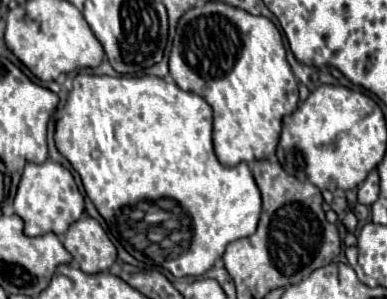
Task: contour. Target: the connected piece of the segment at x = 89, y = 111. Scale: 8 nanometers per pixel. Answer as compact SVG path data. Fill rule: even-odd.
M76 75L74 77L74 89L70 91L66 105L56 110L54 119L54 141L58 151L78 171L78 175L82 179L82 185L86 189L86 195L90 197L90 201L94 203L98 213L108 223L110 233L138 261L142 261L142 255L146 255L156 265L168 269L174 277L186 277L186 275L198 277L198 275L204 275L216 263L216 259L220 259L224 255L224 249L226 249L228 243L232 243L236 239L242 239L242 237L248 237L256 231L256 225L258 225L258 219L260 219L260 209L262 209L260 189L258 189L258 185L252 177L252 171L250 171L248 163L226 167L216 159L212 141L213 110L200 95L190 93L190 91L182 91L176 83L152 75L118 75L115 77L108 75Z

